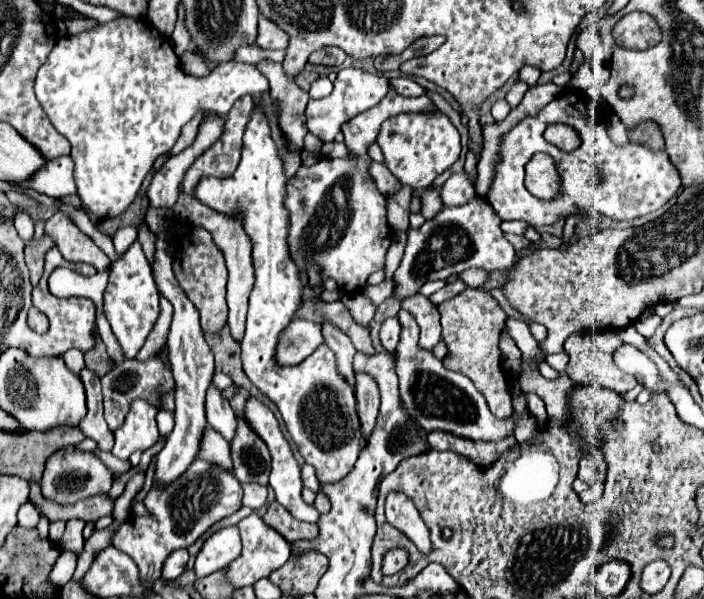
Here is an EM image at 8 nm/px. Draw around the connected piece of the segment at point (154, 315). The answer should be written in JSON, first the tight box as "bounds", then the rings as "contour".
{"bounds":[104,242,160,358],"contour":[[[134,242],[118,262],[110,266],[110,282],[104,292],[104,314],[126,358],[134,358],[160,316],[160,294],[140,242]]]}

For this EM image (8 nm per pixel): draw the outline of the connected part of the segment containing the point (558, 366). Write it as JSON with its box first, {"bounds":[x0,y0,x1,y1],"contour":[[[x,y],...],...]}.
{"bounds":[546,352,568,374],"contour":[[[558,352],[558,354],[550,354],[548,358],[546,358],[546,362],[554,368],[554,370],[558,370],[560,374],[564,372],[564,368],[566,368],[566,364],[568,364],[568,354],[566,352]]]}

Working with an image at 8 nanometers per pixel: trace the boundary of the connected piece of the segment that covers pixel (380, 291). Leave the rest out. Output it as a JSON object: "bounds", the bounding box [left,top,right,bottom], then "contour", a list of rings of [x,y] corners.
{"bounds":[364,280,394,306],"contour":[[[384,280],[382,284],[370,286],[368,290],[364,290],[364,294],[378,306],[378,304],[382,304],[386,298],[390,298],[394,294],[394,280]]]}

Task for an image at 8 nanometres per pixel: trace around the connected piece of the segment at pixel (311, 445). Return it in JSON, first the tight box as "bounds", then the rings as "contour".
{"bounds":[194,98,364,484],"contour":[[[262,98],[254,100],[252,118],[244,132],[242,160],[236,172],[230,178],[200,178],[194,196],[220,214],[234,216],[252,242],[256,282],[250,294],[246,334],[242,340],[244,372],[278,406],[302,458],[316,468],[318,480],[330,484],[342,480],[354,468],[364,434],[360,434],[354,388],[340,378],[336,358],[328,346],[320,346],[320,350],[296,366],[280,366],[276,362],[276,342],[302,306],[304,282],[288,252],[288,210],[284,206],[288,176],[284,174],[284,162],[270,136],[270,122],[260,102]]]}

